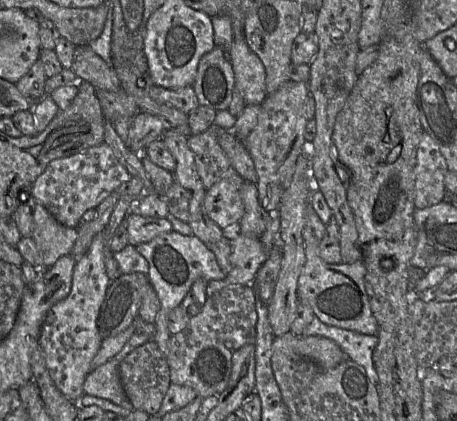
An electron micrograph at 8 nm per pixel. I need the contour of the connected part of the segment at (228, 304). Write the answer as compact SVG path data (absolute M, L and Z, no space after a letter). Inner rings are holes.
M232 286L209 296L202 310L190 317L186 328L170 336L168 364L171 383L188 386L197 396L219 396L229 383L232 357L244 345L255 345L256 295L252 286Z

